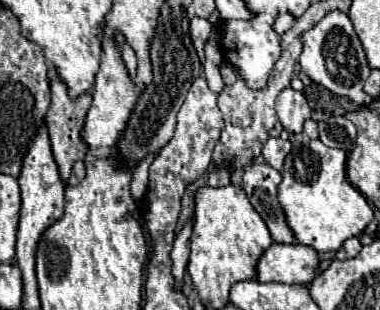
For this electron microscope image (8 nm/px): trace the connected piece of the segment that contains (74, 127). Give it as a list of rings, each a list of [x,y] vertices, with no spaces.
[[[56,72],[50,74],[50,90],[52,90],[52,102],[50,102],[50,110],[46,114],[46,126],[48,126],[48,134],[50,134],[50,142],[52,142],[54,160],[60,170],[60,178],[66,182],[72,172],[72,164],[76,160],[84,160],[84,154],[86,154],[86,146],[80,140],[80,130],[82,130],[86,110],[90,108],[90,102],[92,102],[92,92],[84,92],[78,98],[70,98],[66,82]]]

